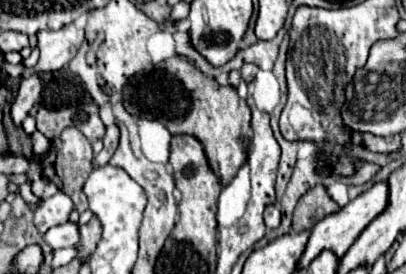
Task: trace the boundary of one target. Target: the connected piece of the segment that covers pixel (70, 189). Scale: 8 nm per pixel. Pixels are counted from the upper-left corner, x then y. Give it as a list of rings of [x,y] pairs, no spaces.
[[[66,128],[58,140],[52,142],[50,152],[42,158],[44,176],[64,194],[72,196],[92,172],[92,144],[78,128]]]

